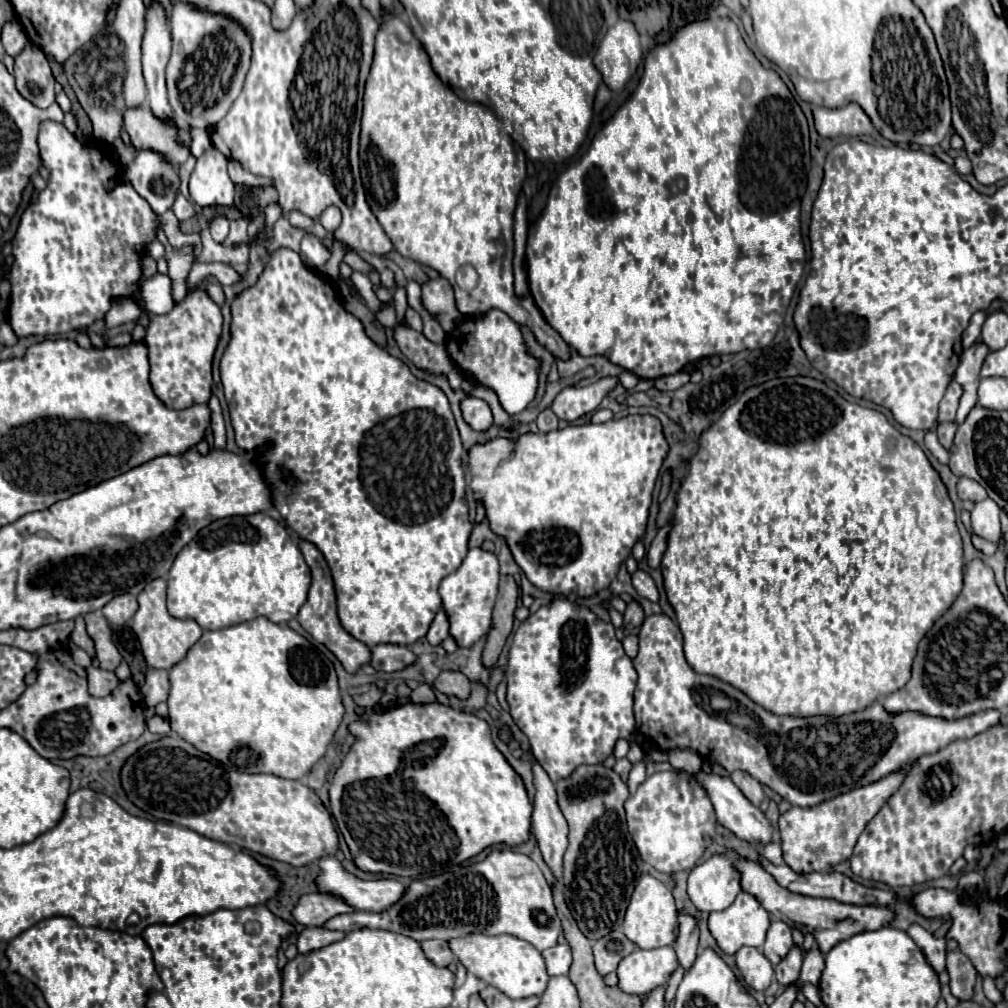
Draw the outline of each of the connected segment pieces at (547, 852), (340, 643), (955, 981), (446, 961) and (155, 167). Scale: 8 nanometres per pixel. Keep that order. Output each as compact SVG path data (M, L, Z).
M536 763L534 767L534 783L536 783L536 797L534 797L534 813L532 813L532 833L538 841L538 847L544 855L546 865L550 867L556 881L562 879L562 857L568 847L568 823L558 807L558 797L554 783L548 779L544 769Z
M298 541L298 547L312 571L312 587L308 591L308 601L304 603L304 607L300 609L298 613L298 621L300 625L318 641L318 643L324 643L336 657L338 661L344 665L344 669L348 673L358 673L362 665L370 663L370 657L372 657L372 651L368 645L364 645L362 641L354 639L350 633L344 631L344 627L340 625L338 621L338 615L336 615L336 597L334 597L334 585L332 585L332 575L330 575L330 569L326 565L326 559L324 555L308 541Z
M962 951L948 953L948 973L950 973L952 995L958 1001L972 1001L978 973L972 961Z
M432 939L432 941L422 941L420 943L426 957L436 963L438 967L448 967L452 961L454 961L454 953L450 951L448 947L448 941L438 941L438 939Z
M140 151L130 167L124 167L122 179L148 201L156 215L162 215L174 205L178 191L178 171L158 153Z

